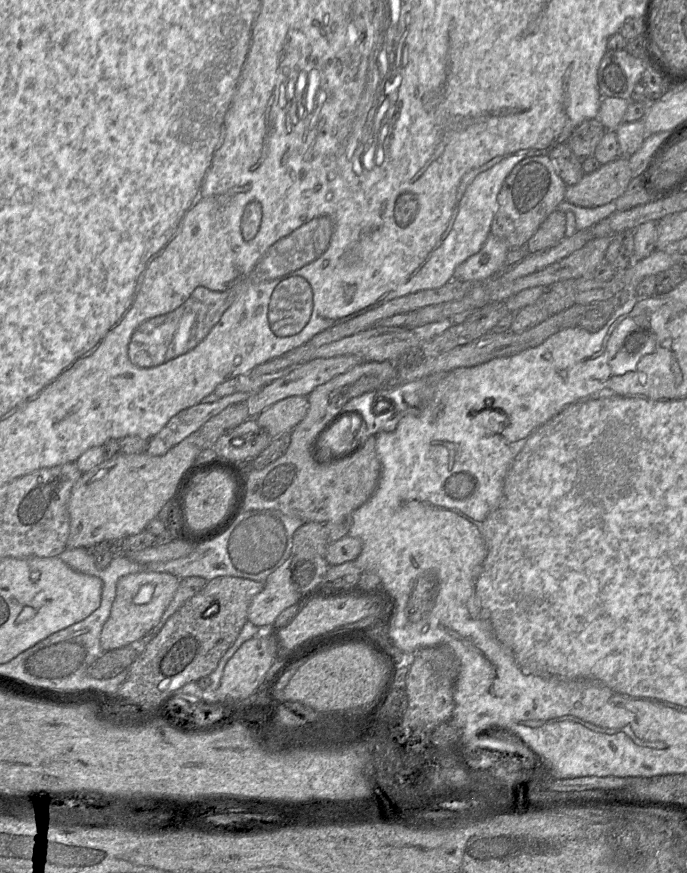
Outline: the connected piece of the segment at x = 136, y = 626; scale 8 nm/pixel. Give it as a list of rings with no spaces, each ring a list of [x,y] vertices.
[[[139,572],[121,577],[110,616],[101,631],[102,649],[105,652],[119,649],[144,638],[160,621],[179,584],[180,579],[169,573]]]

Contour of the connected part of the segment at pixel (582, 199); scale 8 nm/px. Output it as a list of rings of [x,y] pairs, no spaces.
[[[619,156],[597,171],[584,174],[577,184],[567,186],[565,201],[584,208],[602,206],[621,197],[631,184],[628,157]]]

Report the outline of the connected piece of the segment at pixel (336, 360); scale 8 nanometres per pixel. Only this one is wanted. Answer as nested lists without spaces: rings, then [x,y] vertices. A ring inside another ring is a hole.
[[[343,355],[332,358],[317,358],[305,364],[299,365],[288,374],[272,381],[264,386],[258,392],[255,392],[245,402],[248,408],[250,418],[256,418],[261,412],[275,404],[276,402],[291,396],[305,396],[308,395],[318,386],[328,382],[335,376],[343,374],[353,368],[354,366],[365,362],[357,356]]]

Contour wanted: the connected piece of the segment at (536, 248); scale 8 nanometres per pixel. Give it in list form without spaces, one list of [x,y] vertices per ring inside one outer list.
[[[556,209],[546,218],[525,246],[529,253],[535,253],[556,246],[565,237],[566,215]]]

